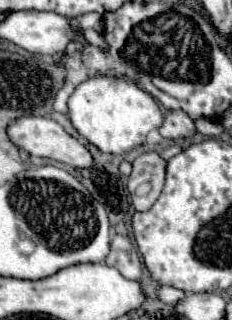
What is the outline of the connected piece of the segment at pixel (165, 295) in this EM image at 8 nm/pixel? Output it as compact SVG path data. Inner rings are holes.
M160 286L160 288L156 288L156 296L166 304L176 304L178 300L184 298L184 292L176 290L176 288L170 288L170 286Z

